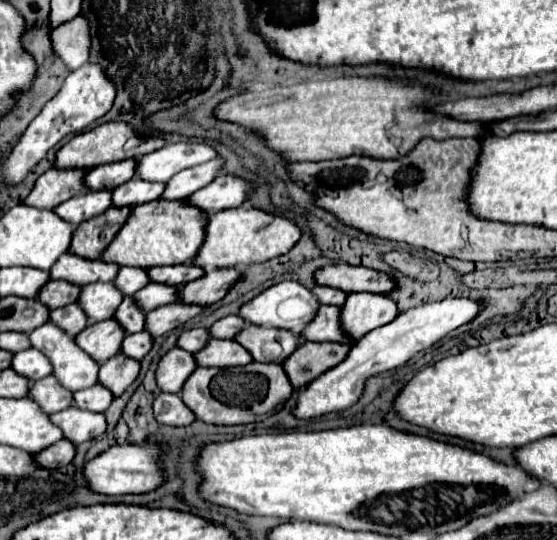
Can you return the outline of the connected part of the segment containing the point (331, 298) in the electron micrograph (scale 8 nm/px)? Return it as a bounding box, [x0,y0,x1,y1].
[313,287,347,305]

